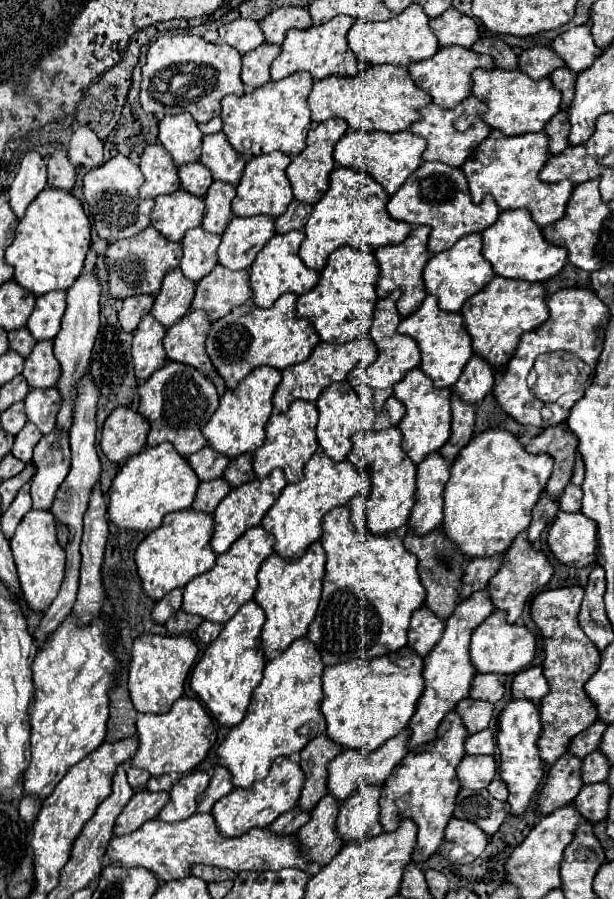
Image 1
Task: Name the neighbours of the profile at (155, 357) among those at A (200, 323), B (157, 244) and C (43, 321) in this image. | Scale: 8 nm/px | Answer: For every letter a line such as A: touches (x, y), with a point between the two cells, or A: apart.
A: touches (162, 345)
B: apart
C: apart

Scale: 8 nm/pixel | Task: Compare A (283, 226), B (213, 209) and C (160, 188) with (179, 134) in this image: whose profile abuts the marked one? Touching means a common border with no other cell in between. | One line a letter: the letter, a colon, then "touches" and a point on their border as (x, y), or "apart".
A: apart
B: apart
C: touches (168, 153)

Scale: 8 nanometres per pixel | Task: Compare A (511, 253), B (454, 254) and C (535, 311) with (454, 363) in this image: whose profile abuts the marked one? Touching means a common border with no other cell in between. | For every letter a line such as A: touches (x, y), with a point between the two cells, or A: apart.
A: apart
B: touches (439, 307)
C: touches (467, 332)

